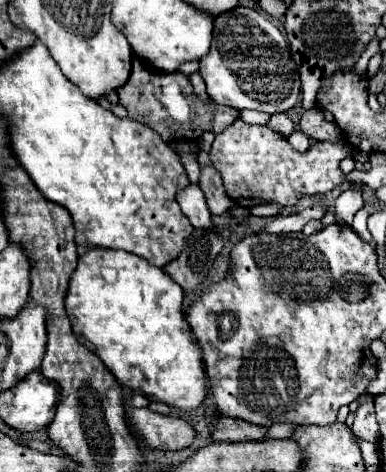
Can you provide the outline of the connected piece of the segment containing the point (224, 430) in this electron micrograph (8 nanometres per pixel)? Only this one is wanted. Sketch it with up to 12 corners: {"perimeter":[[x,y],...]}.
{"perimeter":[[223,417],[213,441],[265,441],[267,429]]}

